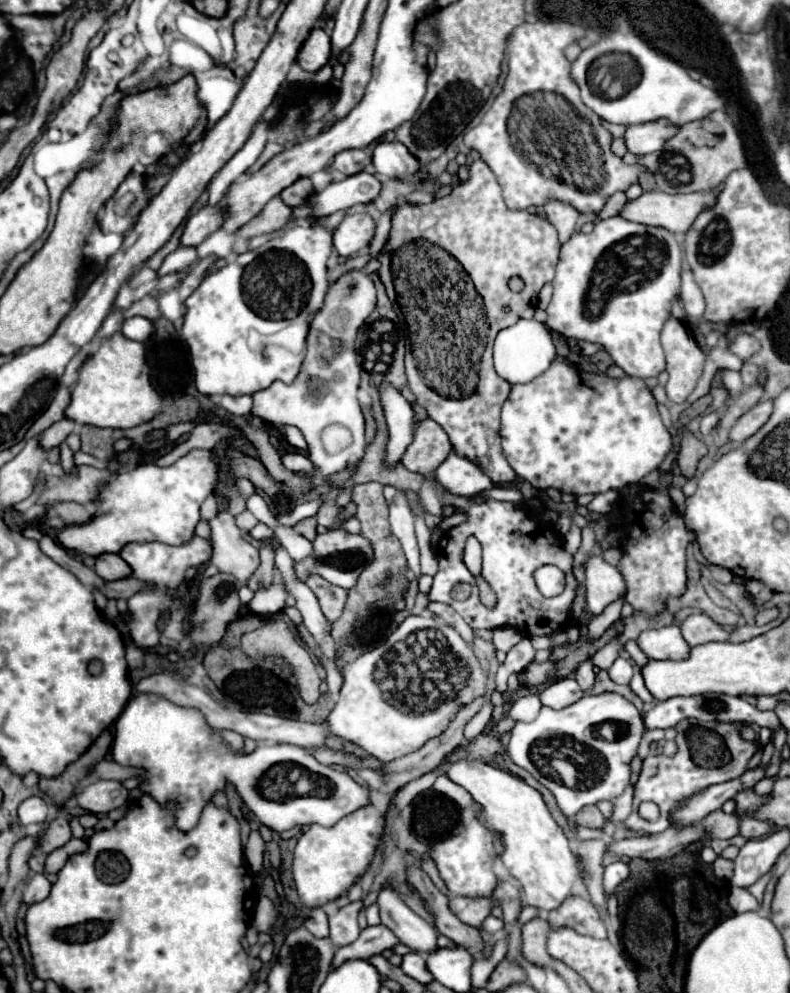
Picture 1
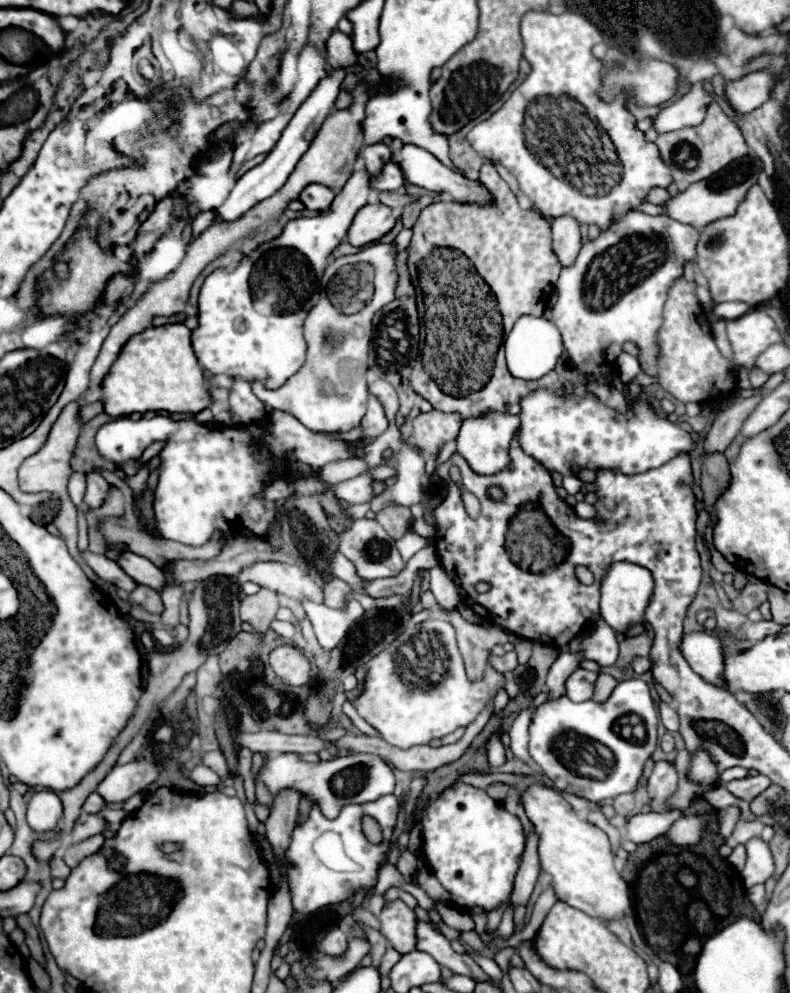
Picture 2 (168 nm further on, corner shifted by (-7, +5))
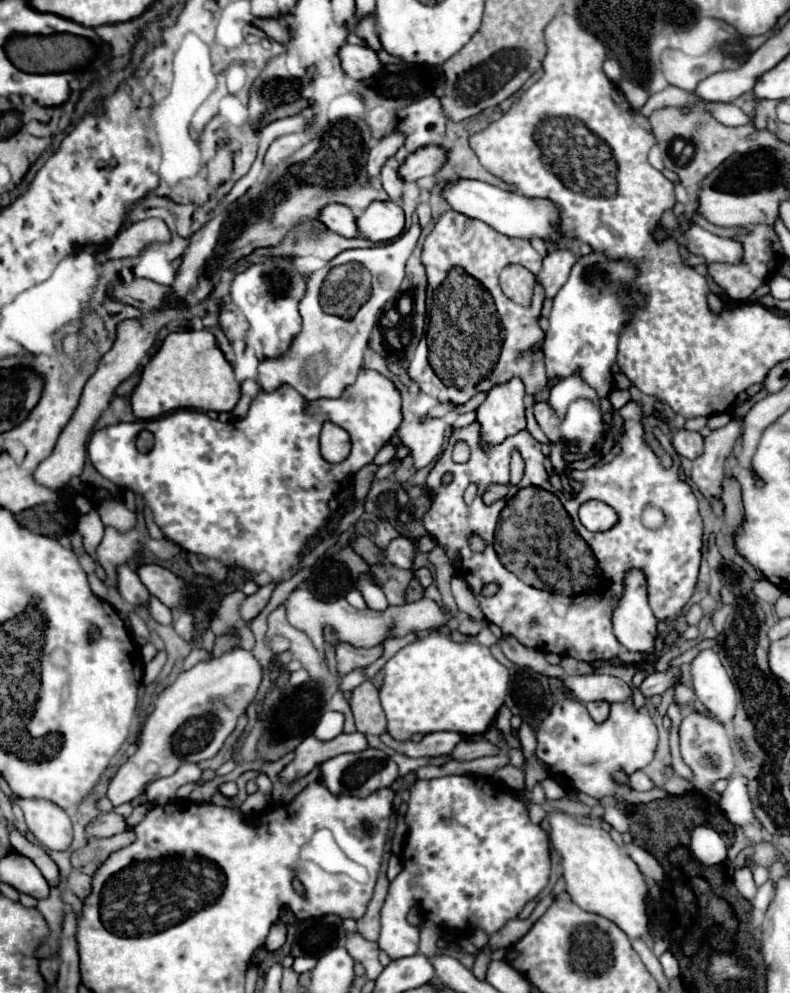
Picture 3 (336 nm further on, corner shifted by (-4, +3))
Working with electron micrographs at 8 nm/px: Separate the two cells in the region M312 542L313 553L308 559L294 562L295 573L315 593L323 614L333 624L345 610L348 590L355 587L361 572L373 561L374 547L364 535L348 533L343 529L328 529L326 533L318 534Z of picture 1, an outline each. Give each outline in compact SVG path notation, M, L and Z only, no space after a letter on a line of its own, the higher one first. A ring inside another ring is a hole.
M328 529L326 533L318 534L312 542L314 550L310 557L303 561L294 562L295 573L297 574L298 579L304 582L309 574L317 574L324 577L324 579L327 579L329 583L337 585L337 587L351 590L351 588L355 587L357 584L361 572L374 559L374 547L372 547L371 541L360 533L348 533L347 531L343 531L343 529Z
M309 574L305 584L315 593L323 614L330 623L333 624L335 620L341 617L348 598L347 589L337 587L317 574Z

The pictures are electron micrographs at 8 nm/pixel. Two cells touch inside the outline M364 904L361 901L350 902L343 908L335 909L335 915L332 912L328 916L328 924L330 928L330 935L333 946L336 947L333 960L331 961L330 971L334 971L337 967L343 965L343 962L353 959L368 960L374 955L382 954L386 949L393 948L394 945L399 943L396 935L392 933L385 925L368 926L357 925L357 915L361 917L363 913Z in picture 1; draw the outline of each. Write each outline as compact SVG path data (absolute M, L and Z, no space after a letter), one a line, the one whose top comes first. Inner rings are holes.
M361 901L350 902L341 909L335 909L335 915L332 915L332 912L329 913L330 935L328 939L331 939L334 947L344 947L357 939L362 930L362 925L357 925L357 915L361 917L363 906Z
M365 925L353 943L336 948L330 971L334 971L334 969L343 965L345 961L368 960L374 955L382 954L386 949L393 948L398 943L399 939L385 925Z

